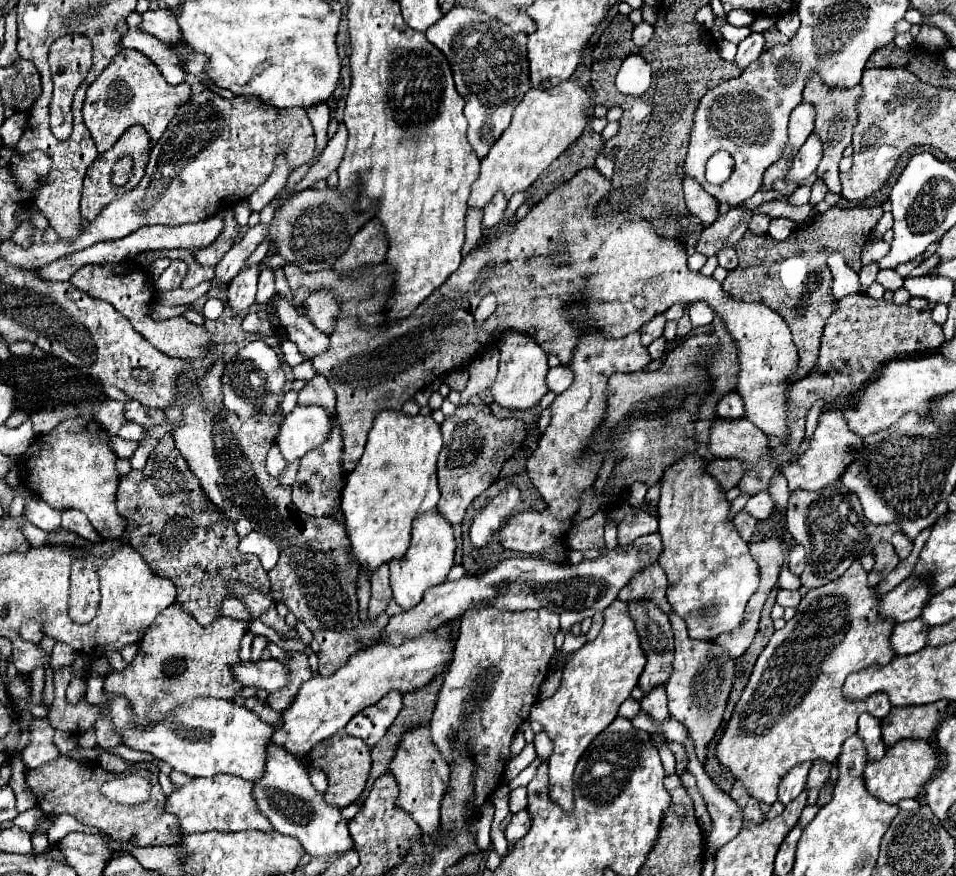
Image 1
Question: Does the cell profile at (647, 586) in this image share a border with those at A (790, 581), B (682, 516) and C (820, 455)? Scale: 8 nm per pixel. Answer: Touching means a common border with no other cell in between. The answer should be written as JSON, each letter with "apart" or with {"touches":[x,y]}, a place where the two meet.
{"A":"apart","B":{"touches":[667,585]},"C":"apart"}

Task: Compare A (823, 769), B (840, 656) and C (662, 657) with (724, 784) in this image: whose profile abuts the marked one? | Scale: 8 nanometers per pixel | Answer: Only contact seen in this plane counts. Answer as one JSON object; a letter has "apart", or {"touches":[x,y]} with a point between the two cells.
{"A":"apart","B":{"touches":[721,762]},"C":"apart"}

